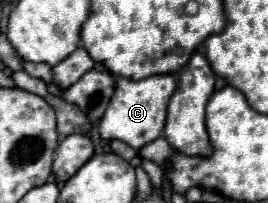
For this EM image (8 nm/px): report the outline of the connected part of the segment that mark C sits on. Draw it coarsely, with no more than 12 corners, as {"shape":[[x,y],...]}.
{"shape":[[173,74],[117,76],[97,124],[135,150],[165,128]]}

